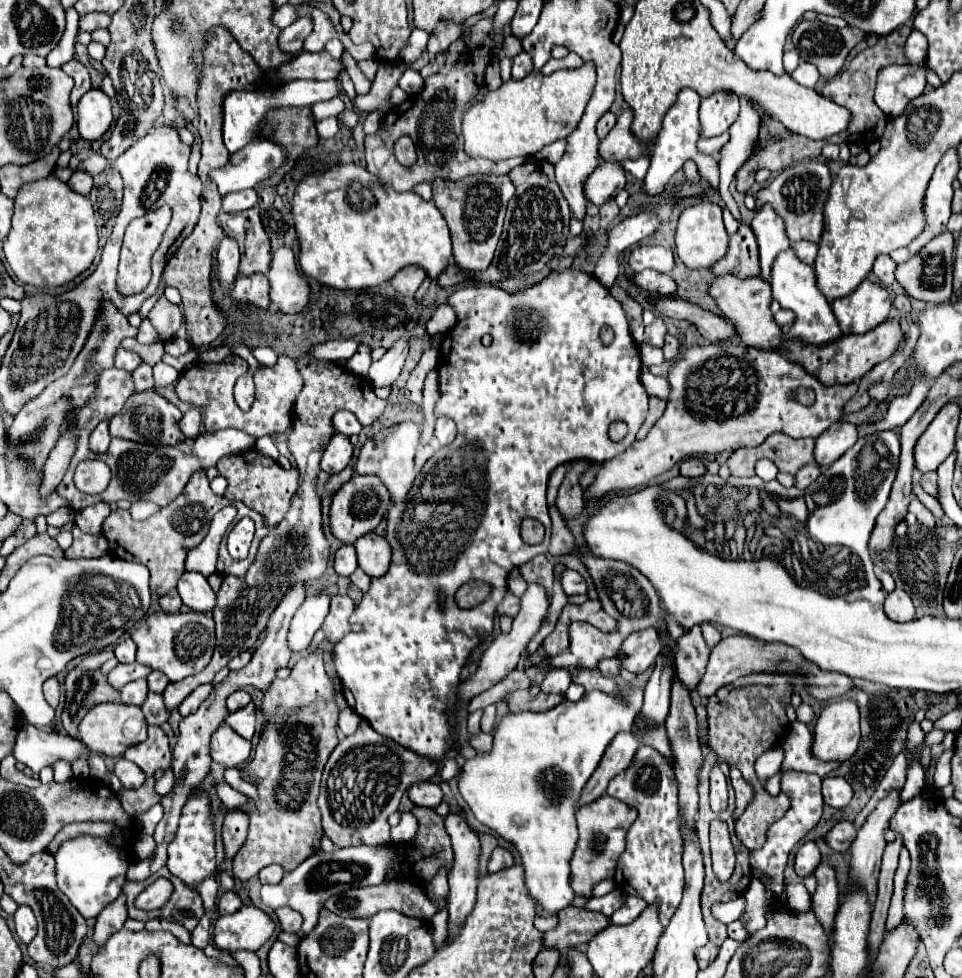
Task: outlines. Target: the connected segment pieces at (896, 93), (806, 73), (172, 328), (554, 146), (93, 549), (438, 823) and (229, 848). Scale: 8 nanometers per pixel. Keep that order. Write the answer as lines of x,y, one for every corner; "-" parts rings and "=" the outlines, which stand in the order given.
886,65
878,73
878,87
874,101
890,117
900,115
906,105
922,95
926,85
922,65
=
800,63
798,69
792,73
792,77
804,87
816,87
816,83
820,81
818,69
812,63
=
164,295
158,299
154,309
148,313
148,319
152,321
154,329
158,331
158,341
162,341
162,343
170,341
178,333
182,321
184,321
180,307
170,303
=
564,139
550,143
550,147
544,147
542,153
538,153
538,159
550,159
552,163
556,163
560,157
564,155
=
78,525
72,527
74,543
64,551
66,559
84,559
84,557
102,557
108,553
108,539
104,535
88,535
80,531
=
414,807
412,815
418,819
418,833
410,843
398,843
398,845
390,847
392,853
394,853
394,859
388,867
386,881
392,881
392,879
400,877
400,879
414,879
418,883
428,885
442,867
446,871
452,869
454,851
452,851
452,845
450,845
450,835
444,827
446,817
442,817
434,809
426,809
426,807
=
230,809
224,815
224,825
222,825
222,837
224,837
224,853
226,857
234,857
238,847
246,841
246,831
248,831
248,813
242,809

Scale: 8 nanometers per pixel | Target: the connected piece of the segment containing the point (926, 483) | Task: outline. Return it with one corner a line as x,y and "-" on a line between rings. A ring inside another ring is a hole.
936,471
922,475
922,489
930,493
932,497
938,497
938,473

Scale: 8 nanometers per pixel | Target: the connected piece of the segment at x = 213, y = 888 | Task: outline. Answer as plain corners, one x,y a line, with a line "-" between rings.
200,791
198,795
190,795
180,817
180,827
176,839
168,845
168,869
172,875
180,877
188,887
200,893
204,901
204,917
200,919
198,927
192,931
192,945
198,949
204,949
210,943
210,925
214,921
216,909
216,893
218,893
218,881
216,881
216,851
214,851
214,829
210,821
210,795
206,791

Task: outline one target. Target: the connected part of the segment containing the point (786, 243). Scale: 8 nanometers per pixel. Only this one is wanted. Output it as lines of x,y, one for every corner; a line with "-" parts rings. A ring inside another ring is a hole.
766,203
756,211
750,227
752,227
752,231
758,239
758,247
760,247
762,277
768,281
772,261
776,259
776,255
780,251
790,247
790,239
786,235
786,225
784,225
782,217
774,211
774,207

